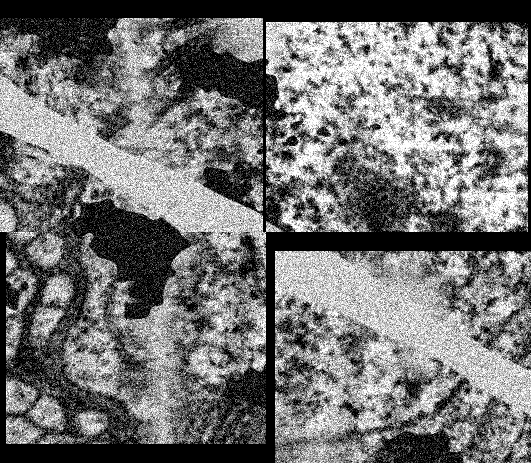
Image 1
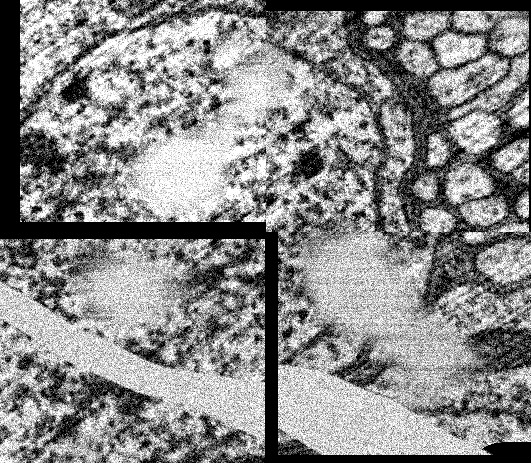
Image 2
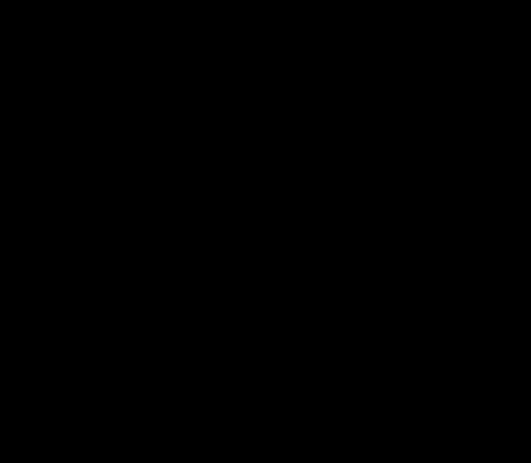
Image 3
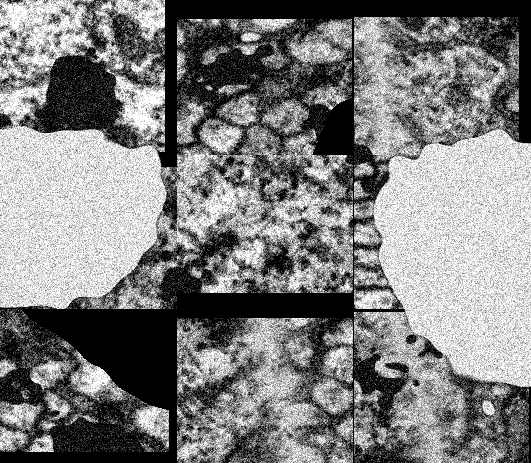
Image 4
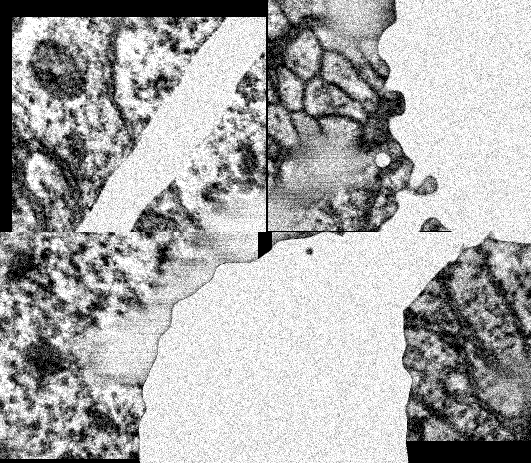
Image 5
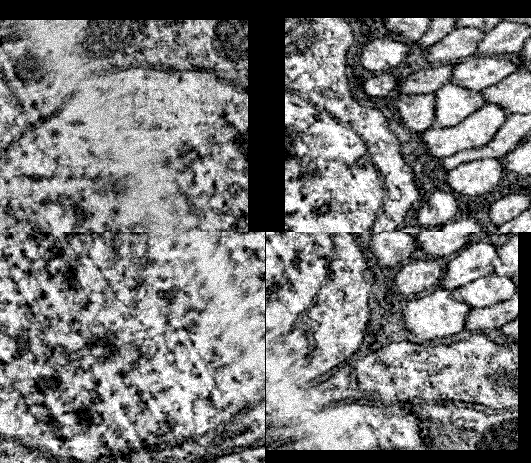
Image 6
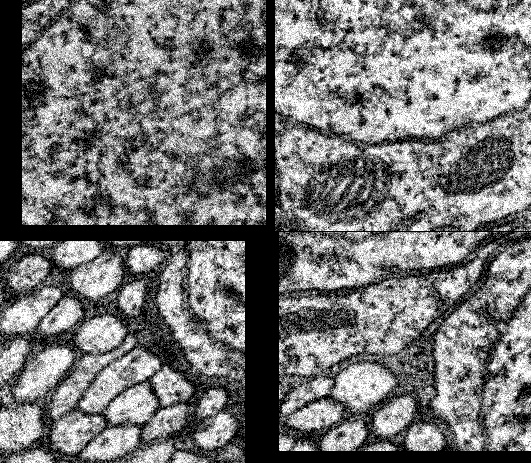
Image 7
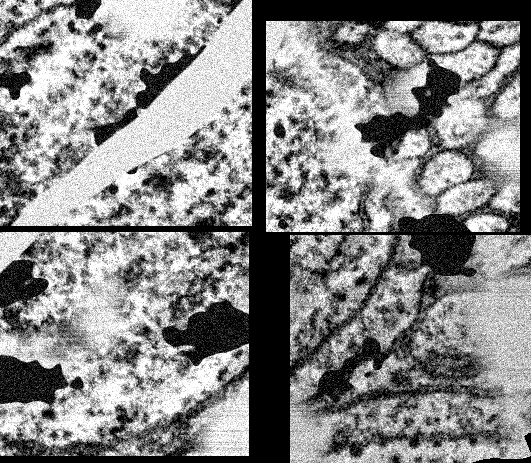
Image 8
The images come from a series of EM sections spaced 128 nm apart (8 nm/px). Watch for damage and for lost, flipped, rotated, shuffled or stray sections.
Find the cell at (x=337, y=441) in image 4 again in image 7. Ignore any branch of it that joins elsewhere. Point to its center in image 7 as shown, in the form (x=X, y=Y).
(x=317, y=414)

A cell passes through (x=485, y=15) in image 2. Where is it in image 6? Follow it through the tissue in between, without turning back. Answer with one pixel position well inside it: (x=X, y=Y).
(x=480, y=74)

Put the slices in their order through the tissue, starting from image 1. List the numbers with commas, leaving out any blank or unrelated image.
1, 8, 2, 7, 6, 5, 4

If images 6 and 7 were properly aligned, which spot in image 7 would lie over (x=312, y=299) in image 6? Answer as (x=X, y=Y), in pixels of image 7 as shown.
(x=498, y=360)

